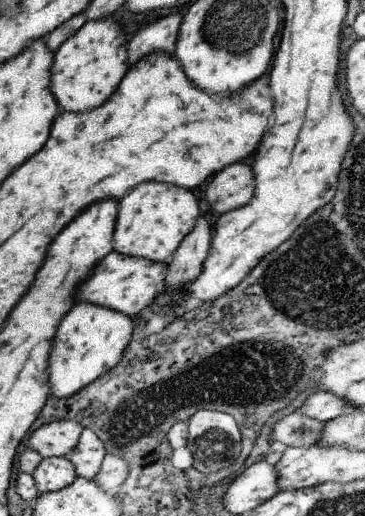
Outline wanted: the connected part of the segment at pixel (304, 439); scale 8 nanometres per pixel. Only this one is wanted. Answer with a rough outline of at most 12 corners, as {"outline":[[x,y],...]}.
{"outline":[[291,413],[277,421],[271,439],[311,447],[325,423]]}

